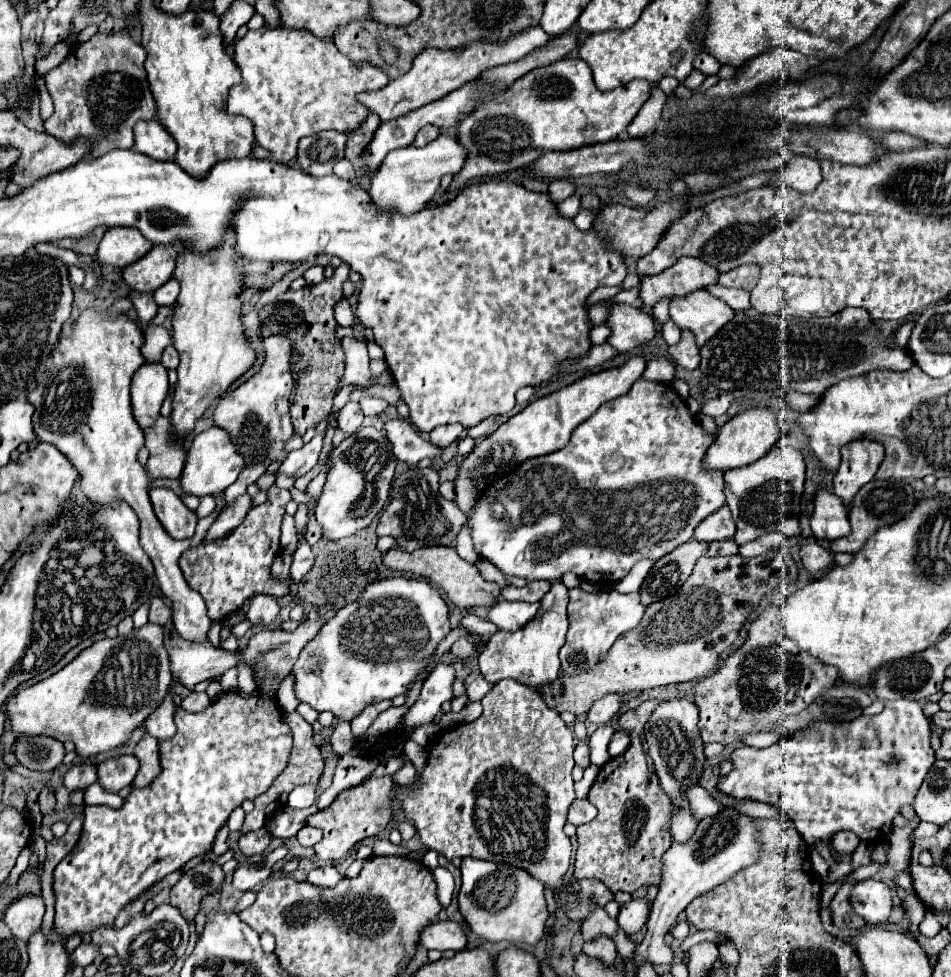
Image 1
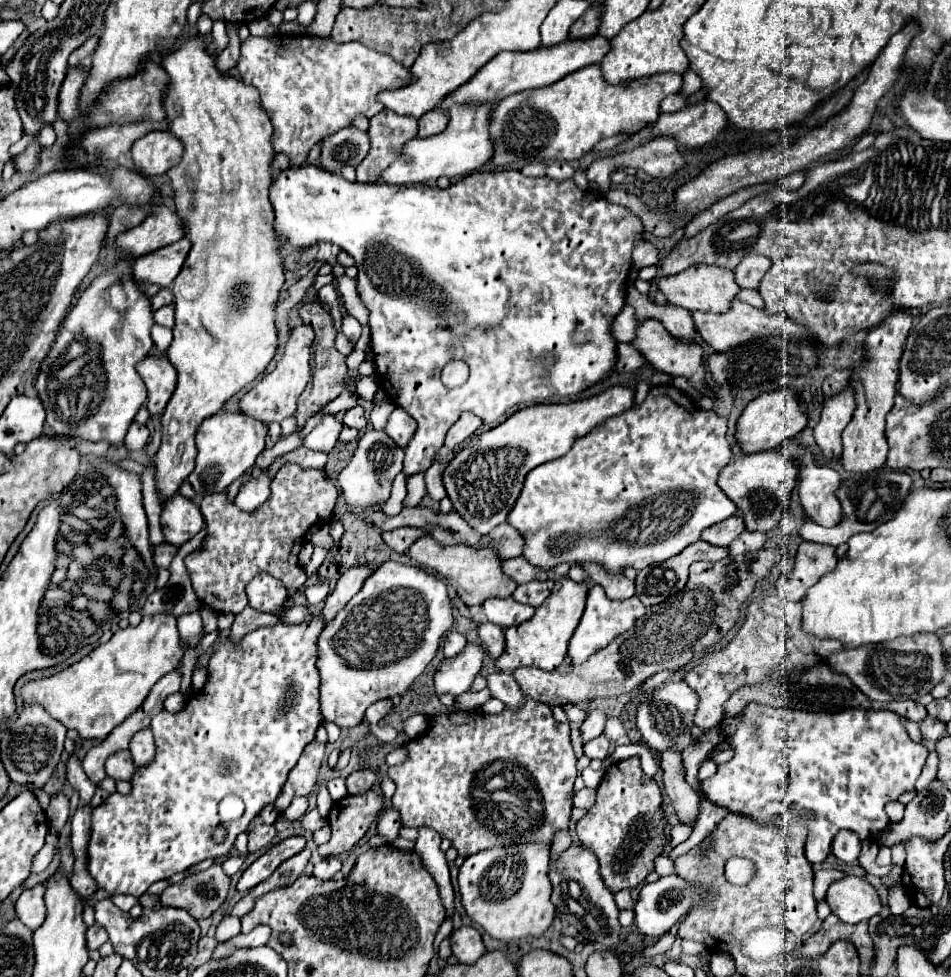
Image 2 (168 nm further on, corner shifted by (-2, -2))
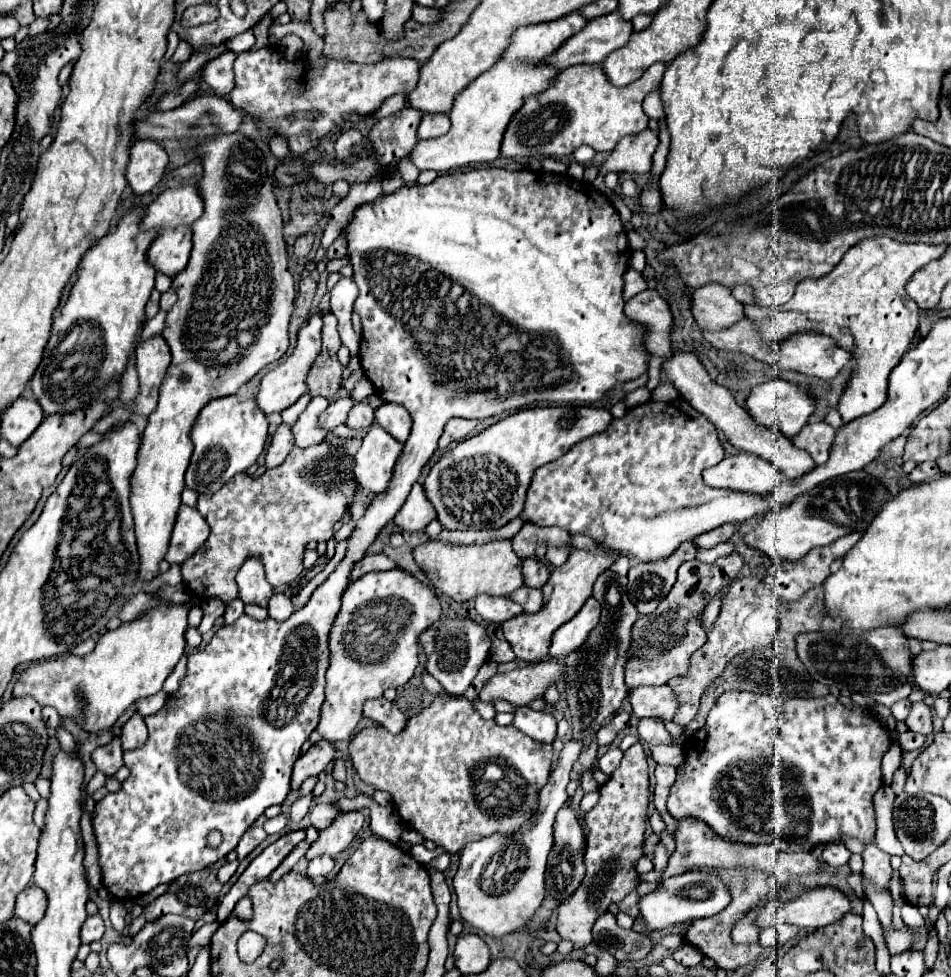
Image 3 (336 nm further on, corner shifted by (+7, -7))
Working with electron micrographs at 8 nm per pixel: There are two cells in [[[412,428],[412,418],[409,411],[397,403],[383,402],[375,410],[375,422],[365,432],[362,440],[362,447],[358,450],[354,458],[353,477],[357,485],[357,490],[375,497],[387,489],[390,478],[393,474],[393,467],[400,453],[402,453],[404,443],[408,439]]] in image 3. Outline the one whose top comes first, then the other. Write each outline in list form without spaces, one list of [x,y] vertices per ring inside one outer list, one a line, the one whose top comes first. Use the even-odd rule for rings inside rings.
[[[383,402],[375,410],[375,422],[402,444],[406,443],[412,428],[409,411],[397,403]]]
[[[373,422],[354,458],[353,477],[357,490],[375,497],[387,489],[393,467],[404,444]]]

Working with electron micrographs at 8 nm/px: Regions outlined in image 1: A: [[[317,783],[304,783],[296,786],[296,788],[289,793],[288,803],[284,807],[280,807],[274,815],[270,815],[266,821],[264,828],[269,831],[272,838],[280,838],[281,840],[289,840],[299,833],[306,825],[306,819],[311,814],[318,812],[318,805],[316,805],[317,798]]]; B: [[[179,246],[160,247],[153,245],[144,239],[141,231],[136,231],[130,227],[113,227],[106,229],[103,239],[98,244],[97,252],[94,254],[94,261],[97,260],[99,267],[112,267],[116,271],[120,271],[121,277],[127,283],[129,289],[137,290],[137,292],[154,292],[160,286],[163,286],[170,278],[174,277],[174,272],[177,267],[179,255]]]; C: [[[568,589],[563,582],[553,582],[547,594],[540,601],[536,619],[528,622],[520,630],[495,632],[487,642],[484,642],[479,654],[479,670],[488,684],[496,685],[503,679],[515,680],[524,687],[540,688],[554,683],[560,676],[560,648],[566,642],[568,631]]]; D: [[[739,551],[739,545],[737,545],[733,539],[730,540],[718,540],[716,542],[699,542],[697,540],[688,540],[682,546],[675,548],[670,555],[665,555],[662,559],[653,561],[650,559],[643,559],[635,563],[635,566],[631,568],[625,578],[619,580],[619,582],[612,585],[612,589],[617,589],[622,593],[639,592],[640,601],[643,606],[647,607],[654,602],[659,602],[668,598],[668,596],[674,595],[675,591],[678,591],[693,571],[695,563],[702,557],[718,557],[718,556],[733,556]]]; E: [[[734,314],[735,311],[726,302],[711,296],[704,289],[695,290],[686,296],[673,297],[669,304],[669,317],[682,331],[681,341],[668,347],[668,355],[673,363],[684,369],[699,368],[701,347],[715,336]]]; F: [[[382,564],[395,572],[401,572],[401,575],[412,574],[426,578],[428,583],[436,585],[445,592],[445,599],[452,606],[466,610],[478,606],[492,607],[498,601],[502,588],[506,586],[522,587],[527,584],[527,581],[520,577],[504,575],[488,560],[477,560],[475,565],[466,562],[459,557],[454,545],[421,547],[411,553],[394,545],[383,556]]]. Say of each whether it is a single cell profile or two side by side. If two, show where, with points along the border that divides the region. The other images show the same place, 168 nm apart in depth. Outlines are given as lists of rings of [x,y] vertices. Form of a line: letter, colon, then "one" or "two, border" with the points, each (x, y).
A: two, border (315, 804), (313, 803), (303, 809), (295, 809), (287, 805)
B: two, border (153, 245), (142, 256), (129, 263), (120, 271)
C: one
D: two, border (655, 561), (646, 576), (637, 590)
E: two, border (682, 331), (688, 330), (693, 336), (694, 342), (700, 348)
F: two, border (475, 565), (479, 574), (484, 579), (496, 583), (501, 588)

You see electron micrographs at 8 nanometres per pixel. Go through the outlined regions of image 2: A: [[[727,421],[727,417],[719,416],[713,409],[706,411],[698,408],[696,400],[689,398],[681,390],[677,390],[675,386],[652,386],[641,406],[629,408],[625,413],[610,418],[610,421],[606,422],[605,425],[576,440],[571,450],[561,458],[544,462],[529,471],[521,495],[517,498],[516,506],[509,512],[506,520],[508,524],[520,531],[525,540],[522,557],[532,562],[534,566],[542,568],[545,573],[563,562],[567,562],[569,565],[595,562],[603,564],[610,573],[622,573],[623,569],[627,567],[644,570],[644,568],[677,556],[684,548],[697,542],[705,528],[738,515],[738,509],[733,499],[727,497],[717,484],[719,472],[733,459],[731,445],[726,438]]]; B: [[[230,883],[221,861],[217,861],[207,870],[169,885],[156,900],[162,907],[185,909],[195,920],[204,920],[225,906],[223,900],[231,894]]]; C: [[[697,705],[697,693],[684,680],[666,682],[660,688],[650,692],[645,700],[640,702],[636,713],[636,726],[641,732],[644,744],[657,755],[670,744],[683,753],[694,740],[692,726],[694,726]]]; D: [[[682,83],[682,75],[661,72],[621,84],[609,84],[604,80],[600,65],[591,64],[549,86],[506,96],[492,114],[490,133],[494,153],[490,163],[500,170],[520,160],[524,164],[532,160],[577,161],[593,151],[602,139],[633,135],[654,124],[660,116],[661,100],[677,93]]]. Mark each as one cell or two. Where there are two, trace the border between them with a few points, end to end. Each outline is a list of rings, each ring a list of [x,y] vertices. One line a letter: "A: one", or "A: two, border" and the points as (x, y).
A: one
B: one
C: one
D: one

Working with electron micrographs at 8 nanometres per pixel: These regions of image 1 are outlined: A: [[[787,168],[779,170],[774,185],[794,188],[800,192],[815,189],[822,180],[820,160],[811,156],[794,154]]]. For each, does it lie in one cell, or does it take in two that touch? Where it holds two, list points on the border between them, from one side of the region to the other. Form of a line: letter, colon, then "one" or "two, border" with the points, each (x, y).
A: one

